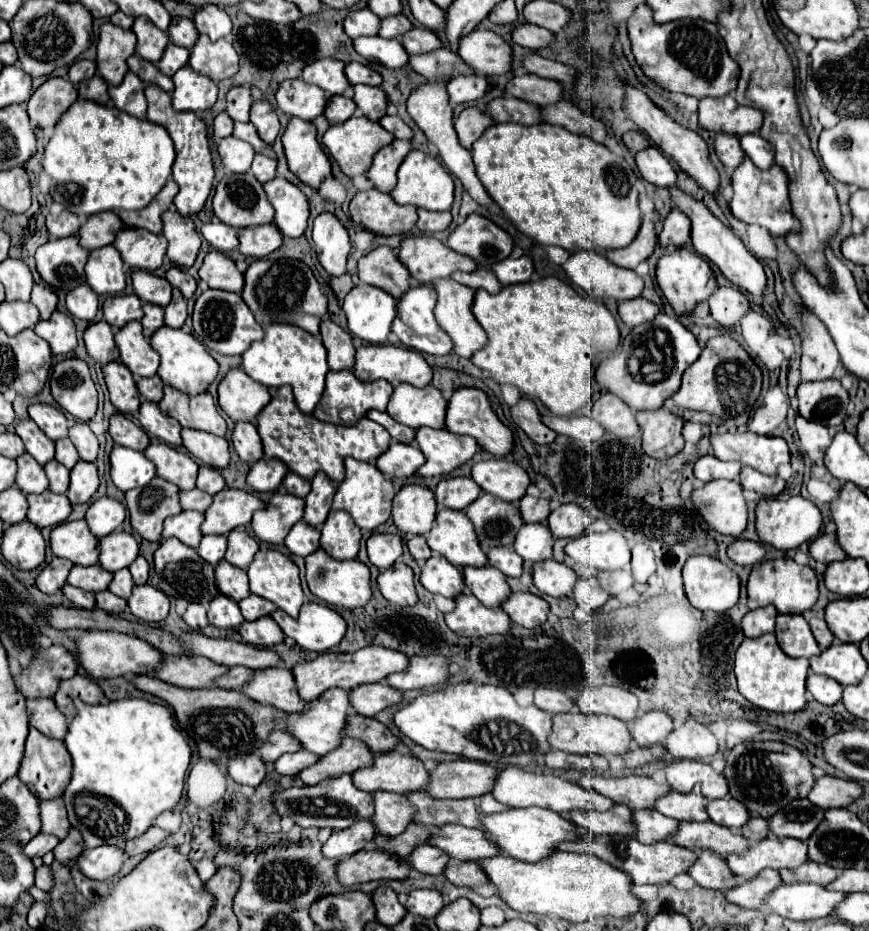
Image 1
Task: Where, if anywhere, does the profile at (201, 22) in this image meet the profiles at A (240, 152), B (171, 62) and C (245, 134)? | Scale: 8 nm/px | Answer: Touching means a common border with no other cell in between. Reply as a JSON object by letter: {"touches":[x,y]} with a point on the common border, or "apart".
{"A":"apart","B":"apart","C":"apart"}

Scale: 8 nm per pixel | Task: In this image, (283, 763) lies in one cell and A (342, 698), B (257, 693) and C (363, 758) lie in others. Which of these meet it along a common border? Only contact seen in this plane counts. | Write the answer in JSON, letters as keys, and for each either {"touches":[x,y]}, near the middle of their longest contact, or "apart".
{"A":{"touches":[311,751]},"B":"apart","C":{"touches":[308,766]}}

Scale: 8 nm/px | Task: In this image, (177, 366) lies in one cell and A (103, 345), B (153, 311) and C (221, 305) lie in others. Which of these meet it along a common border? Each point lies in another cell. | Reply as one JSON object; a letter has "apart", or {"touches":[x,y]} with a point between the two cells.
{"A":"apart","B":{"touches":[155,331]},"C":{"touches":[198,340]}}

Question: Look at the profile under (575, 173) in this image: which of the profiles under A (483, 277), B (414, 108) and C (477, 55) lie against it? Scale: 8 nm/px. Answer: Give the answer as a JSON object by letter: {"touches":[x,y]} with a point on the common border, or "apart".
{"A":"apart","B":{"touches":[480,179]},"C":"apart"}

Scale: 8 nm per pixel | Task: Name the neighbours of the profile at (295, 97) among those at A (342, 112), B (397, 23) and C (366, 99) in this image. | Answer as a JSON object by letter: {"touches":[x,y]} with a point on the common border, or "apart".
{"A":{"touches":[325,105]},"B":"apart","C":"apart"}

